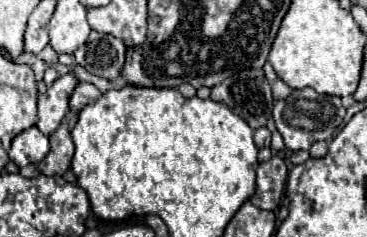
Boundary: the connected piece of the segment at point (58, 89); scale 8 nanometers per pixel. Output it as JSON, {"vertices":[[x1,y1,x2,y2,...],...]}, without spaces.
{"vertices":[[73,74,61,76,59,80,49,86,45,94,41,94,37,101,37,128,45,134,51,136,57,126,61,124,63,116,69,112,69,96,77,84,77,78]]}

